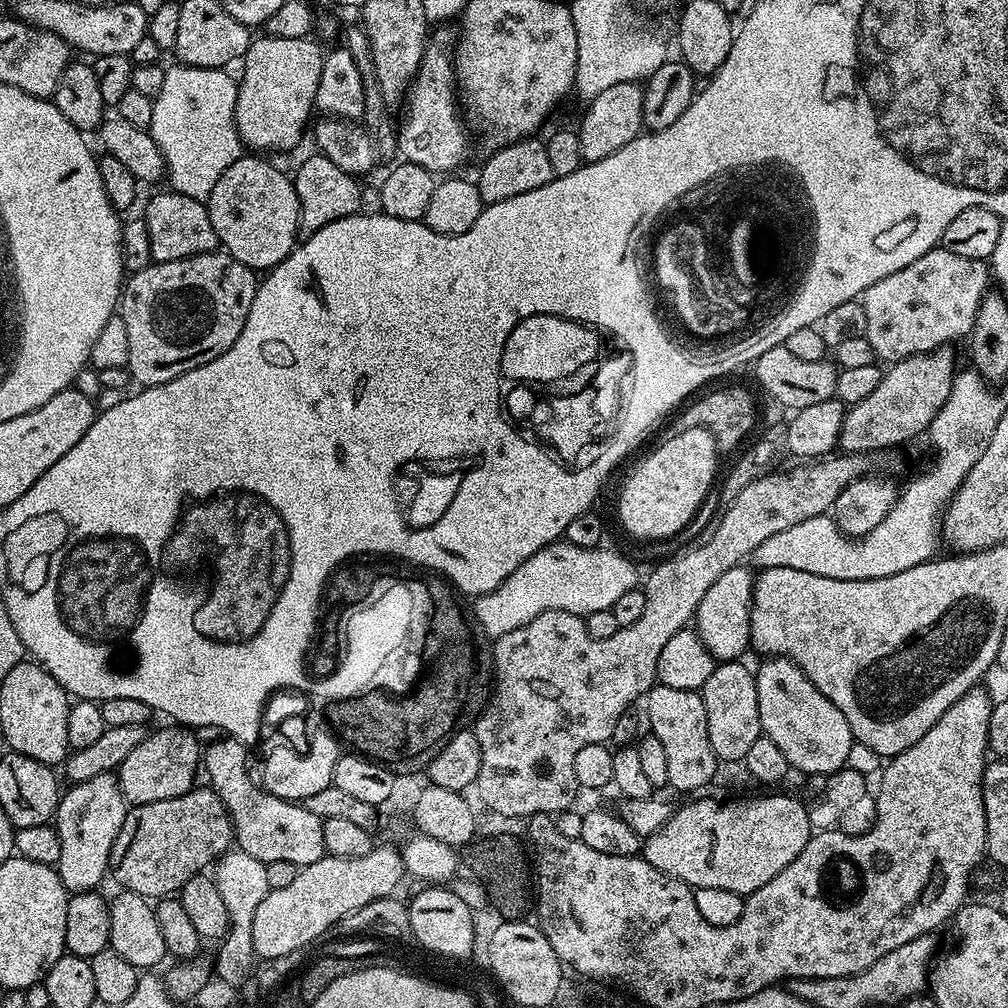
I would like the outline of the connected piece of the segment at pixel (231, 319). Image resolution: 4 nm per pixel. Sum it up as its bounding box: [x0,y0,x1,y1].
[118,250,257,386]

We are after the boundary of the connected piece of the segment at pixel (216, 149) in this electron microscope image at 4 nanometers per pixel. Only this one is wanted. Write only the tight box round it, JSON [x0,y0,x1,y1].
[150,62,242,201]

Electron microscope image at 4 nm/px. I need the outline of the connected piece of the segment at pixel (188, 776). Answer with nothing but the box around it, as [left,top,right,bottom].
[118,726,202,805]

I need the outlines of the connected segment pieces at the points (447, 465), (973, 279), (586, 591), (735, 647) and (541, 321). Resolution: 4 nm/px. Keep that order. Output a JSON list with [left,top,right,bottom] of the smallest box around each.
[[388,452,484,536],[862,246,990,362],[474,542,637,638],[694,566,754,662],[502,316,602,380]]

